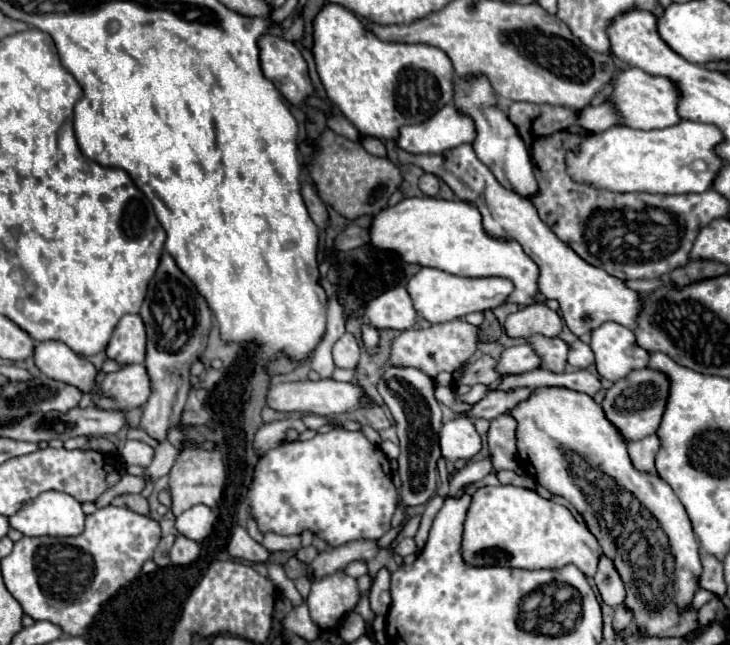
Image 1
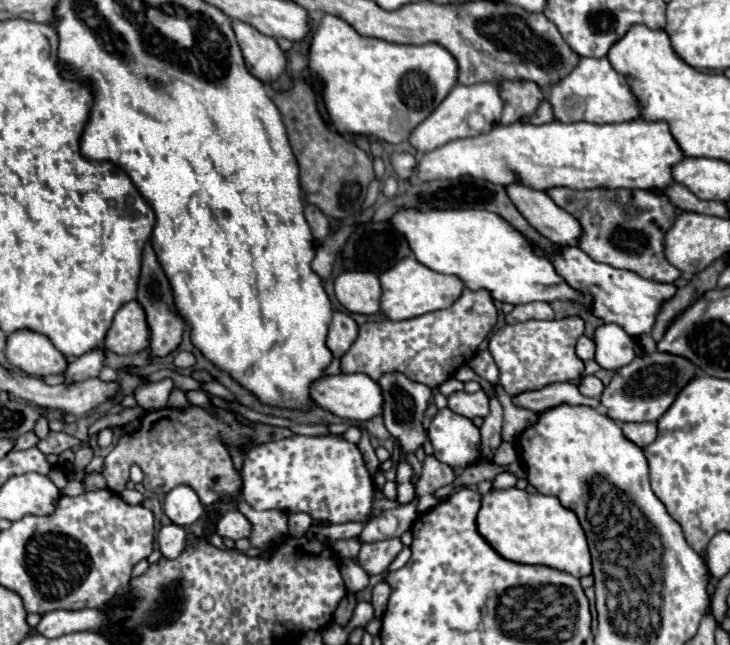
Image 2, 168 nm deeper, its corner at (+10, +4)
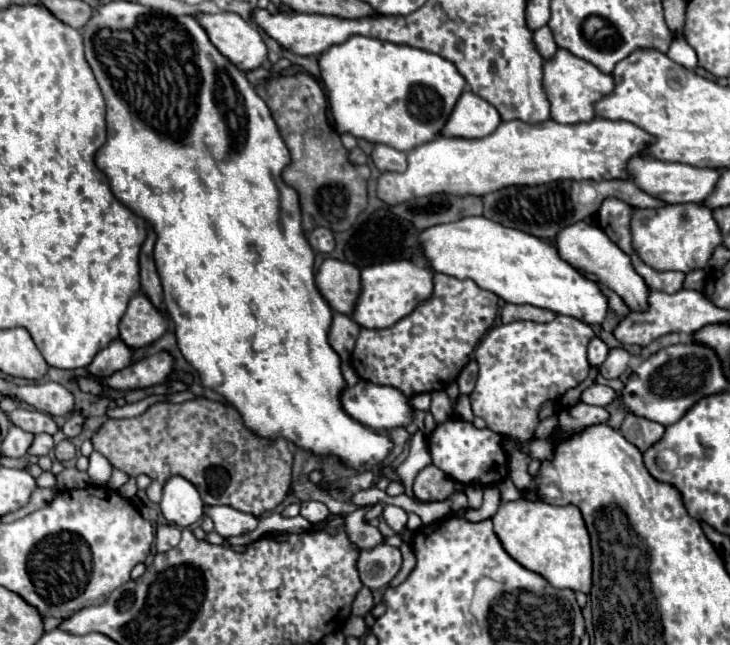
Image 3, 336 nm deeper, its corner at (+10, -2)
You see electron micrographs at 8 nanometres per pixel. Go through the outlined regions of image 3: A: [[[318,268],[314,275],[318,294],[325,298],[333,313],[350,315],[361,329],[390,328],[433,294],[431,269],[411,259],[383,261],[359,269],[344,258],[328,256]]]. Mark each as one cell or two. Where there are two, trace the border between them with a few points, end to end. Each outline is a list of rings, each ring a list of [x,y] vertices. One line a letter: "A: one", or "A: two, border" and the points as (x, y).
A: two, border (360, 269), (360, 292), (354, 301), (350, 315)

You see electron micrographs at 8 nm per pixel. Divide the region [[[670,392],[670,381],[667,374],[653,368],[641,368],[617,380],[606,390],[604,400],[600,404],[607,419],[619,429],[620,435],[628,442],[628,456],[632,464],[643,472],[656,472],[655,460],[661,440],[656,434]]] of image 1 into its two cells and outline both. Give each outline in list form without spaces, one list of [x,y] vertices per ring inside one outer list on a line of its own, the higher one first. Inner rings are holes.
[[[641,368],[627,374],[622,380],[617,380],[606,390],[604,400],[600,404],[607,419],[619,429],[625,441],[631,443],[642,440],[645,436],[656,434],[670,392],[670,381],[667,374],[653,368]]]
[[[650,434],[642,440],[628,443],[628,456],[635,468],[643,472],[656,472],[655,460],[660,444],[658,434]]]

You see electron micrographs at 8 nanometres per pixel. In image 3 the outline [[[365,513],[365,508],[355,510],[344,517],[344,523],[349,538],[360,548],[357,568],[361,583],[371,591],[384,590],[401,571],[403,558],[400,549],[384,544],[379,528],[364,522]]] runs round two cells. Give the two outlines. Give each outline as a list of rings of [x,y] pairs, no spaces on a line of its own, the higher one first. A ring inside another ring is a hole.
[[[361,508],[348,514],[345,518],[346,531],[353,543],[363,550],[374,550],[376,546],[384,545],[385,537],[379,528],[364,522],[366,510]]]
[[[387,544],[368,551],[360,549],[357,562],[361,583],[371,591],[386,589],[401,571],[403,558],[400,549]]]

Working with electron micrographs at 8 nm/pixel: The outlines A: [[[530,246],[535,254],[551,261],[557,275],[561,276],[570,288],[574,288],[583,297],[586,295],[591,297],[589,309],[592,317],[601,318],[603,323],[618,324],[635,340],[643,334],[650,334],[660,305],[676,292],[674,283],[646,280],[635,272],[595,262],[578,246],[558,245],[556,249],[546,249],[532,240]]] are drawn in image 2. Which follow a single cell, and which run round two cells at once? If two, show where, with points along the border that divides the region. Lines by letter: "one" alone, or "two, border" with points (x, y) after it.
A: one

